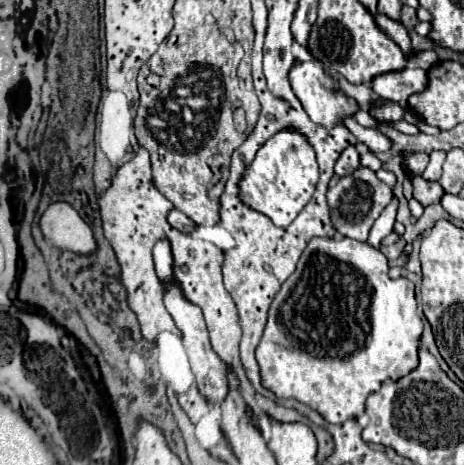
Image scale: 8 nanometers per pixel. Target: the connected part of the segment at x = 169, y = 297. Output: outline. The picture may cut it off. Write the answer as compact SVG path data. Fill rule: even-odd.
M164 237L160 239L156 245L154 245L154 251L152 251L152 257L154 257L154 267L156 267L156 273L158 273L158 279L164 287L164 305L168 309L168 313L172 315L176 327L180 329L182 333L182 345L188 353L188 359L190 359L190 365L192 365L192 373L196 375L196 385L198 385L198 391L210 399L212 403L220 403L224 401L224 395L228 393L228 377L226 377L226 363L214 353L214 349L210 347L210 339L208 339L208 331L206 331L206 323L204 323L204 317L202 317L202 311L200 307L196 307L194 303L190 303L180 285L176 283L174 279L174 259L172 259L172 251L170 251L170 241Z

